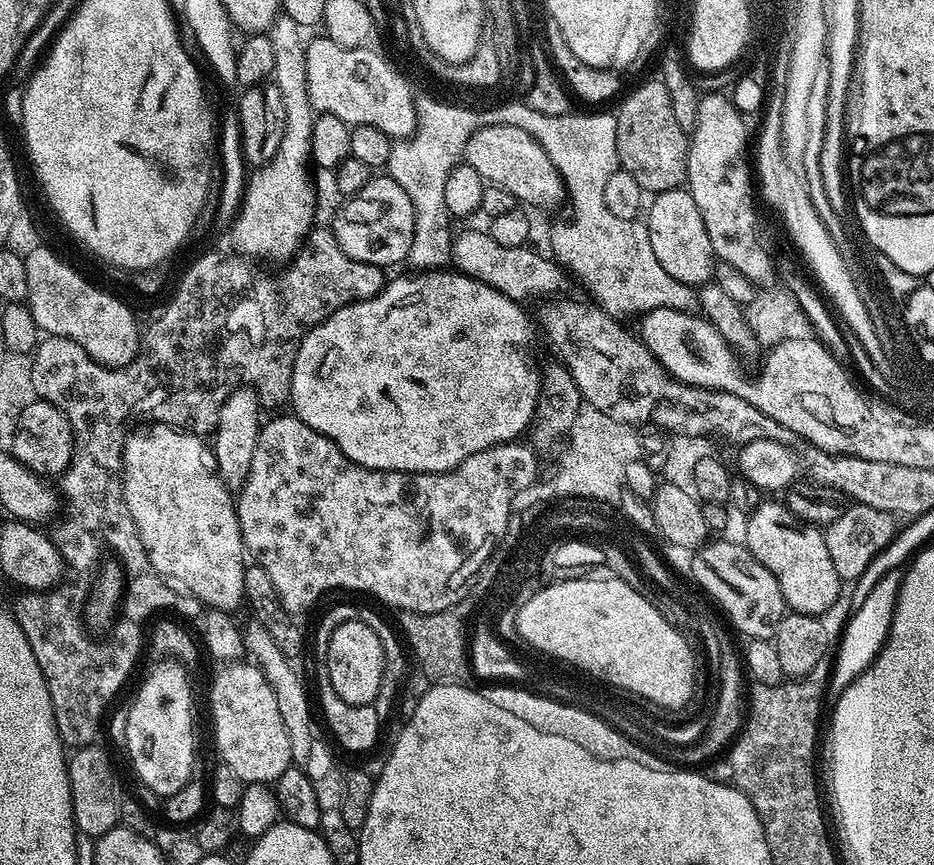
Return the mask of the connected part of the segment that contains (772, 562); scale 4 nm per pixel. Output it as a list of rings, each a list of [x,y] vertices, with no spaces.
[[[783,503],[758,505],[744,528],[742,540],[749,554],[770,570],[791,611],[823,617],[824,611],[839,598],[842,581],[834,570],[834,562],[830,562],[823,531],[797,520]]]

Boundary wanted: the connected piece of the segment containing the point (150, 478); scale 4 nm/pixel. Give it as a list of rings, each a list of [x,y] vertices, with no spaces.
[[[144,422],[134,428],[123,437],[122,501],[128,507],[125,508],[126,514],[132,519],[136,534],[148,555],[149,566],[177,589],[185,588],[194,599],[208,604],[209,609],[235,613],[235,608],[246,600],[246,553],[234,496],[216,472],[216,456],[201,437],[192,432],[183,432],[181,428],[155,422]]]

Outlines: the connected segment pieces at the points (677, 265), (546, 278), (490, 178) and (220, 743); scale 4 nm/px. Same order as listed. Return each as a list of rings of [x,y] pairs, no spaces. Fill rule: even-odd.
[[[687,187],[657,192],[651,200],[652,205],[649,208],[647,205],[646,208],[646,231],[650,238],[650,250],[654,250],[654,258],[662,262],[662,270],[666,270],[670,278],[683,284],[703,286],[709,283],[714,276],[714,253],[710,246],[710,234],[706,234],[702,214]]]
[[[487,231],[480,232],[459,232],[455,233],[452,241],[452,258],[451,263],[454,265],[455,271],[463,272],[464,275],[480,280],[486,286],[490,286],[494,290],[498,290],[502,294],[506,294],[511,300],[517,302],[525,302],[530,296],[544,296],[540,298],[548,298],[563,286],[566,281],[566,273],[555,260],[539,256],[536,252],[531,252],[531,247],[511,248],[510,246],[501,246],[500,243],[494,242],[494,238],[488,236]]]
[[[488,122],[477,127],[467,137],[463,159],[474,166],[474,170],[478,170],[485,182],[502,186],[502,190],[510,190],[517,202],[528,205],[536,204],[539,200],[563,201],[566,196],[564,181],[556,164],[550,162],[544,147],[519,123],[500,123]]]
[[[252,662],[225,663],[221,667],[220,673],[212,680],[212,728],[216,731],[216,748],[220,751],[219,759],[238,774],[238,778],[250,784],[268,784],[275,782],[282,773],[292,764],[292,755],[290,754],[290,738],[286,734],[286,726],[282,726],[282,714],[278,714],[278,702],[274,698],[274,690],[266,682],[266,678],[261,674],[260,669]]]

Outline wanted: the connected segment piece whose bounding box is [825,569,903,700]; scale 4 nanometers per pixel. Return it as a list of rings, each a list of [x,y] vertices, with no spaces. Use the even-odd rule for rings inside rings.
[[[899,569],[886,571],[873,584],[872,590],[865,596],[856,612],[846,624],[842,638],[838,644],[834,666],[831,665],[829,683],[825,688],[825,697],[835,700],[844,692],[845,687],[852,684],[876,659],[885,638],[888,636],[892,622],[893,606],[896,604],[897,591],[903,575]]]

